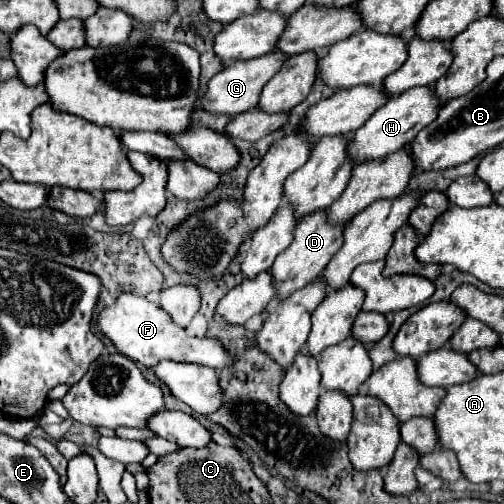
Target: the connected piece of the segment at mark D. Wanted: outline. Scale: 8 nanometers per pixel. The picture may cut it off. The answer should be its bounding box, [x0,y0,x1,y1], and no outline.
[271,212,345,302]

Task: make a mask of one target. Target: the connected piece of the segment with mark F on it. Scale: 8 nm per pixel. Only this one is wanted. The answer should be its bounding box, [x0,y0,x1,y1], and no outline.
[97,292,231,368]

